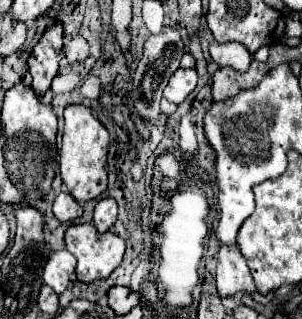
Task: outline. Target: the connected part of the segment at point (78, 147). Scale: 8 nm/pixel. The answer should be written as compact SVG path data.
M67 105L65 107L65 131L63 145L59 153L59 169L63 183L69 193L85 203L107 189L107 153L109 153L109 131L105 125L93 115L91 107L85 105Z

